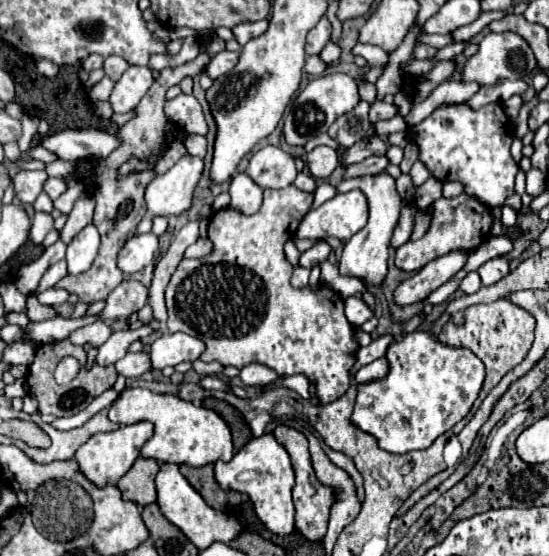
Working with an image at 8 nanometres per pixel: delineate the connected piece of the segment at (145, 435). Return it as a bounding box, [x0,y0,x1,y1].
[76,421,154,487]

